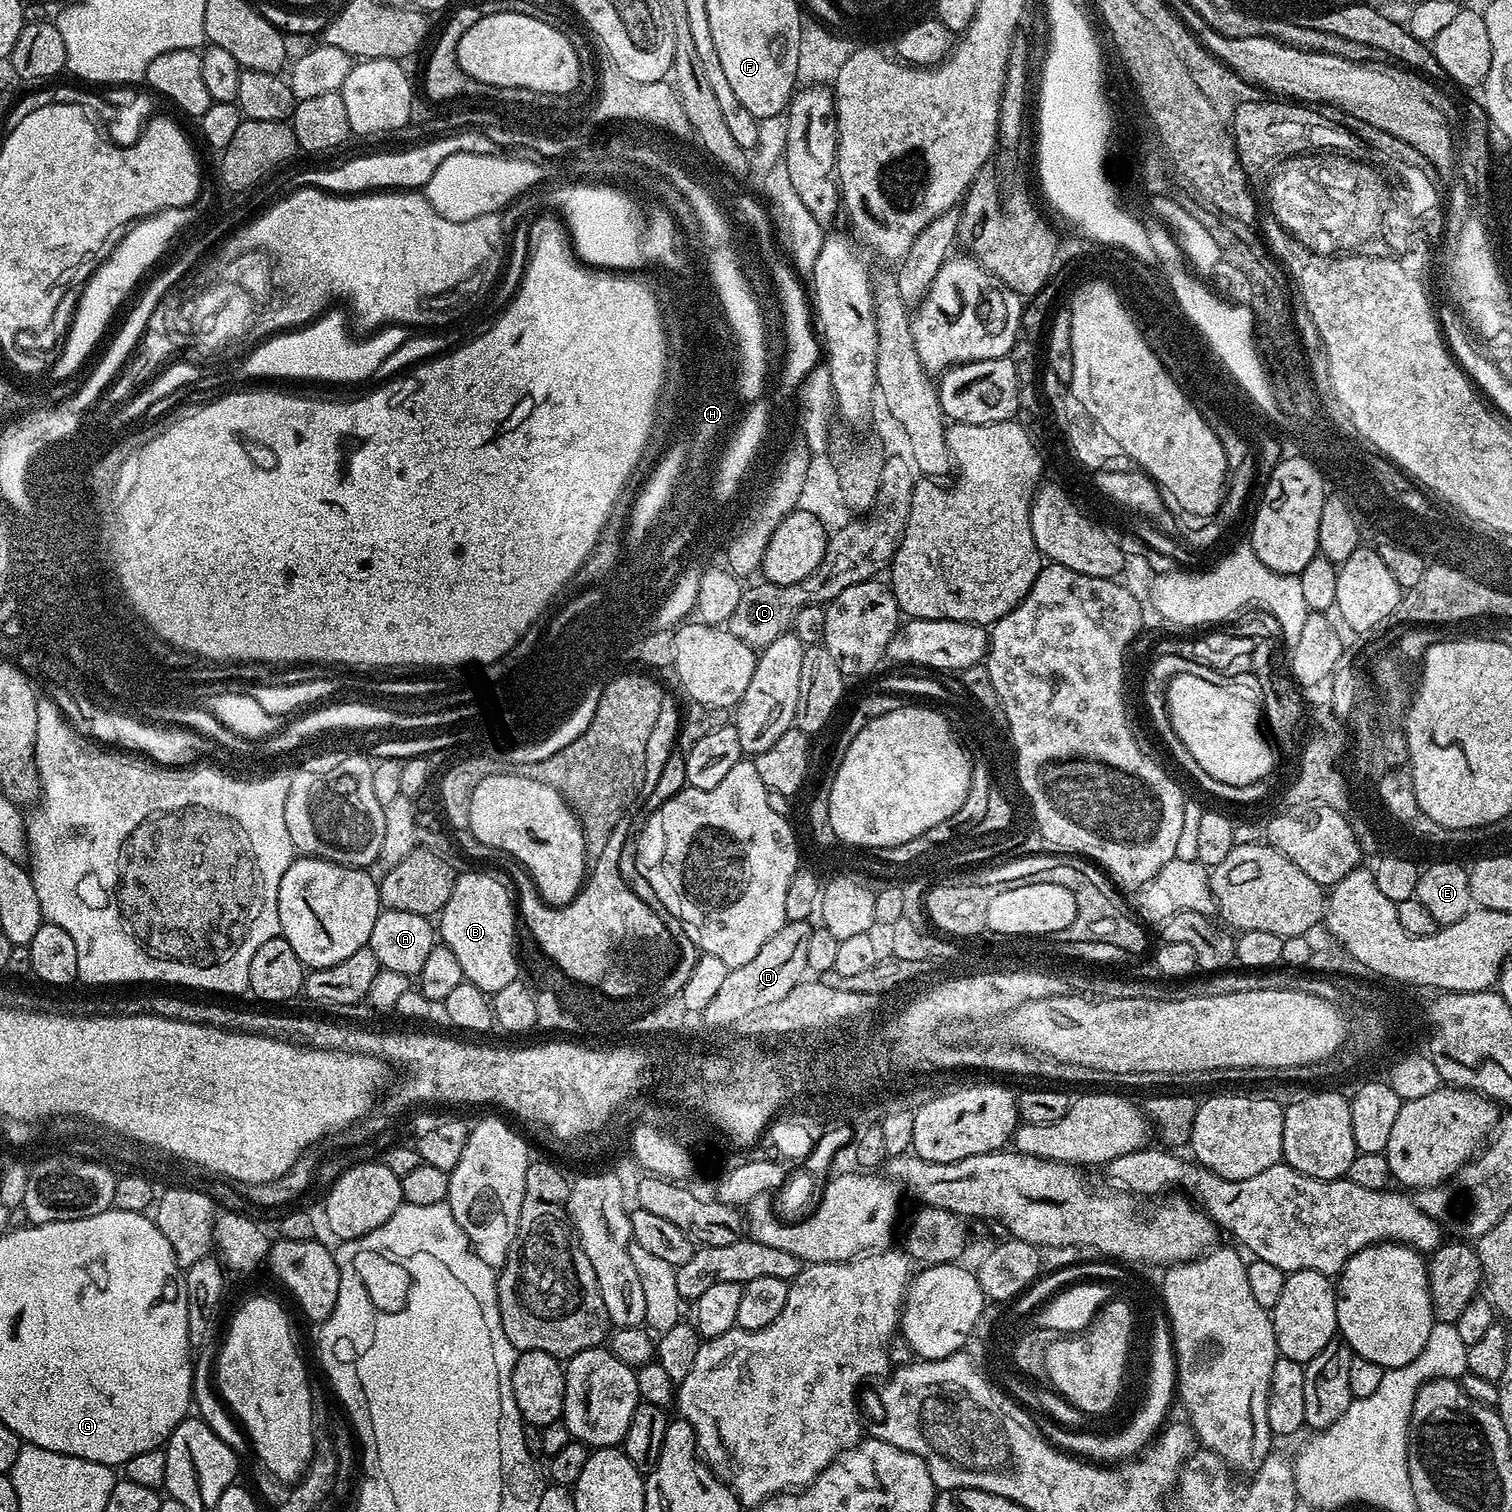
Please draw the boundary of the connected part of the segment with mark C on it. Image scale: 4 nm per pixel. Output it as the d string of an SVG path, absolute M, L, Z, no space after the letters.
M889 455L882 466L882 482L878 485L878 498L863 517L861 524L845 522L829 535L824 561L802 582L790 582L790 586L759 582L753 588L745 587L738 598L734 614L730 614L726 631L734 634L746 646L757 650L770 646L774 638L793 627L798 610L806 606L828 605L834 597L842 594L846 586L875 580L892 562L892 555L900 545L900 535L910 514L910 502L916 489L917 473L907 459Z

